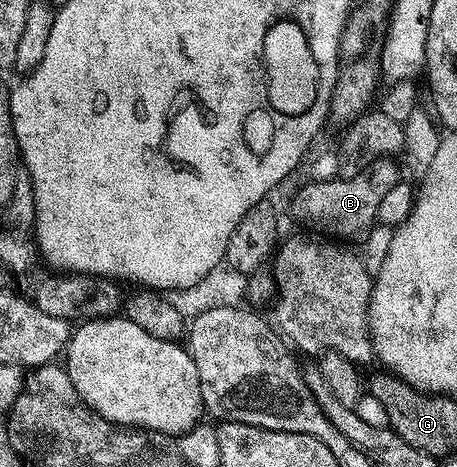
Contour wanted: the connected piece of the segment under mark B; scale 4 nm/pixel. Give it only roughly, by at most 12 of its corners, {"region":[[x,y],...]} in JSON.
{"region":[[391,157],[307,183],[291,215],[308,232],[362,244],[401,182]]}

